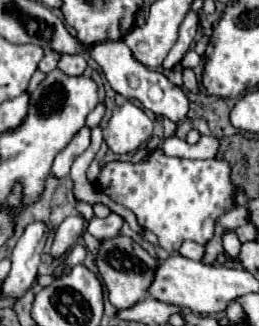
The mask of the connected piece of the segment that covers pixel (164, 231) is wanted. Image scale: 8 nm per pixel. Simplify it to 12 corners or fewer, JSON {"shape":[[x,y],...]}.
{"shape":[[225,160],[109,162],[97,186],[173,254],[231,210]]}

